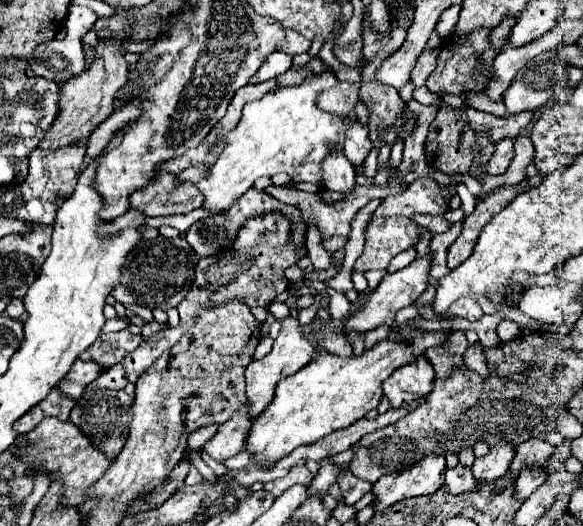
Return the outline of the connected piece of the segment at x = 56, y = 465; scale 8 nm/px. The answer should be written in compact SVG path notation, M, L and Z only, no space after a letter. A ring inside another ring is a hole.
M45 418L35 430L25 436L29 436L31 446L21 452L21 458L29 462L29 466L49 470L53 480L61 478L65 484L65 506L81 504L87 498L87 490L105 474L111 464L109 456L105 456L105 452L97 452L93 442L77 426L71 426L71 422L61 422L59 418Z

